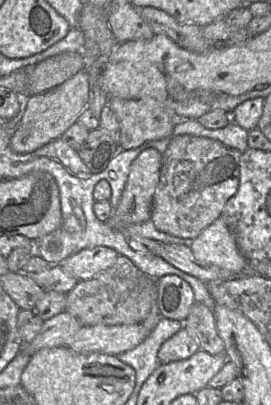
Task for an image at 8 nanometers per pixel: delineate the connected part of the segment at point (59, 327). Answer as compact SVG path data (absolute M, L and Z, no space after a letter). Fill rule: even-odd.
M64 311L44 321L39 333L29 343L23 343L20 351L32 356L44 348L67 345L82 327L75 317Z

